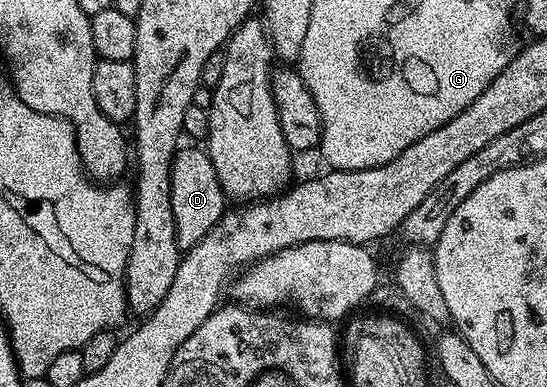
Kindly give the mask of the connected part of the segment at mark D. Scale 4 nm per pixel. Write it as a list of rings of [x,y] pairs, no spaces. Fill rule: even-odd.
[[[200,147],[181,148],[172,159],[172,211],[176,224],[176,238],[181,250],[193,249],[216,226],[226,212],[226,194],[218,183],[214,163]]]

